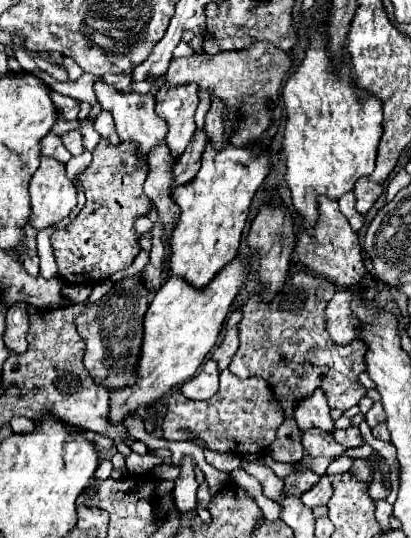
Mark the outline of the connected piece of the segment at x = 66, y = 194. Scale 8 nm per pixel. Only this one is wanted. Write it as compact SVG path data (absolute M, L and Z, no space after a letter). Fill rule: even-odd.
M40 158L40 168L30 180L30 224L40 230L58 224L76 206L76 188L66 178L66 168L54 158Z

